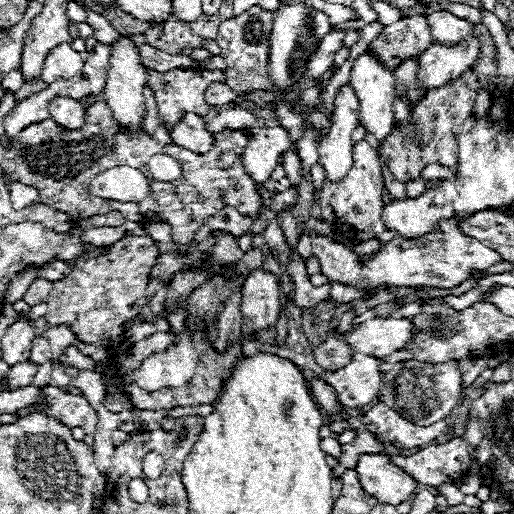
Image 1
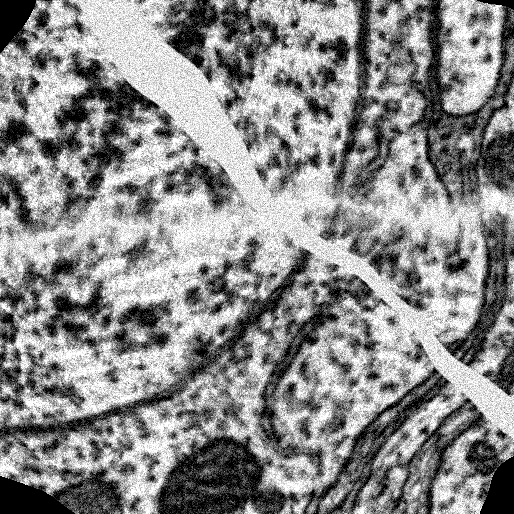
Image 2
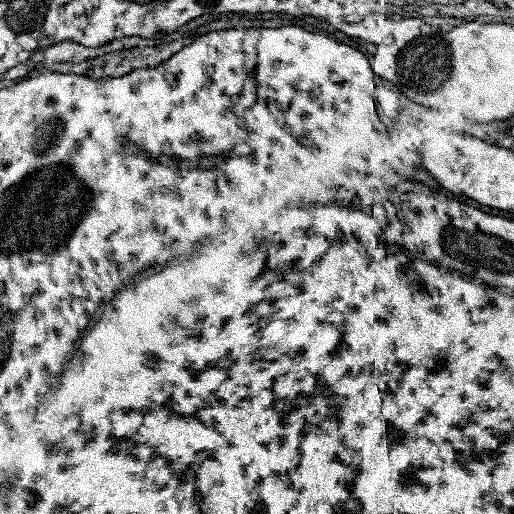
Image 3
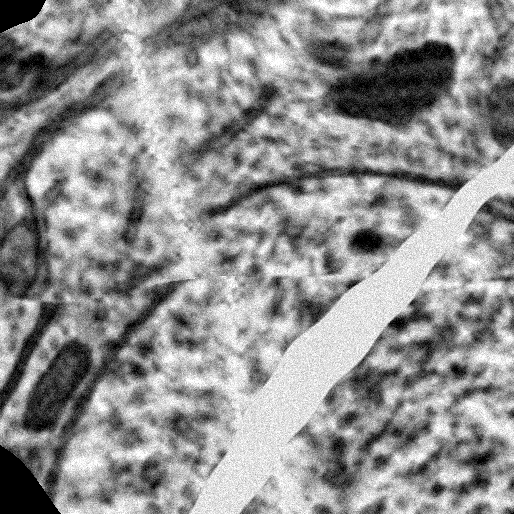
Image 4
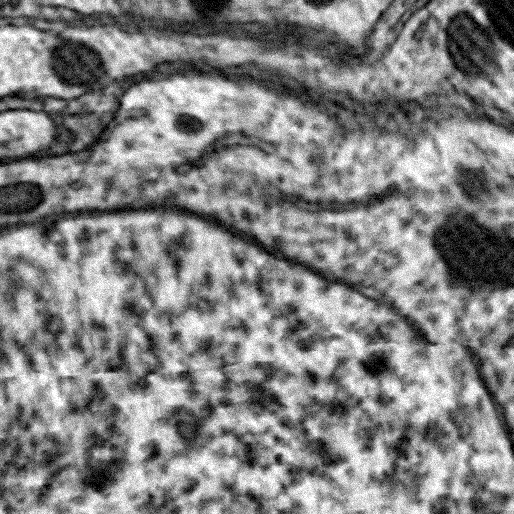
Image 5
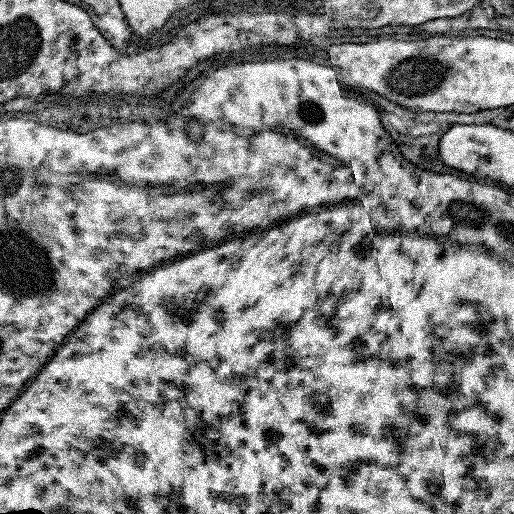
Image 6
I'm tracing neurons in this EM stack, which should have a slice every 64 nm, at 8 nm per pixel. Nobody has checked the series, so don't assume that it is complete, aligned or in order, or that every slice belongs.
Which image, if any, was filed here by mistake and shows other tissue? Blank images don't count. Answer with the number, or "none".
1

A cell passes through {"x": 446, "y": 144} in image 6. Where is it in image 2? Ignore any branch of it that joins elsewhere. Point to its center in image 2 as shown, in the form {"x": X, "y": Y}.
{"x": 470, "y": 5}

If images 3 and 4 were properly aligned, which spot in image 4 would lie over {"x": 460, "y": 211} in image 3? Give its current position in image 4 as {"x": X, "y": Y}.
{"x": 42, "y": 349}

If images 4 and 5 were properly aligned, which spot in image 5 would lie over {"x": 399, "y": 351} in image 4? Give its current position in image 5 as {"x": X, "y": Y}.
{"x": 298, "y": 395}

